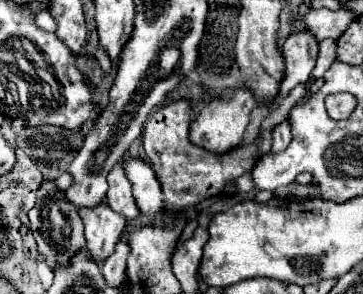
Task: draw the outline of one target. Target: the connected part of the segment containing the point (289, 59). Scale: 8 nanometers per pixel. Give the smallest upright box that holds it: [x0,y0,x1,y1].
[268,31,318,111]

